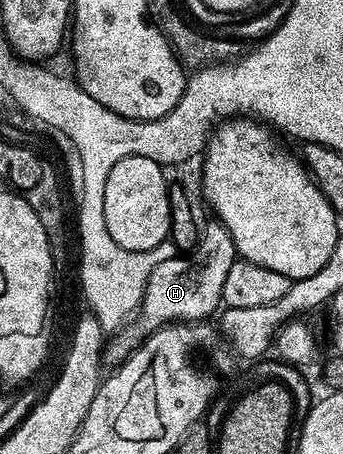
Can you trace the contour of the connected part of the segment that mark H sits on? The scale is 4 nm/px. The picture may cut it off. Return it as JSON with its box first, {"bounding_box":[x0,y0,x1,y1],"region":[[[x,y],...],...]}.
{"bounding_box":[105,221,238,365],"region":[[[211,221],[207,227],[205,224],[201,228],[198,246],[193,251],[163,263],[155,263],[136,318],[125,329],[111,334],[105,340],[105,362],[110,365],[122,363],[141,345],[143,339],[148,338],[154,331],[159,331],[167,323],[209,320],[210,314],[223,306],[224,280],[228,278],[228,269],[232,269],[237,258],[238,250],[228,229],[224,229],[222,223]]]}

